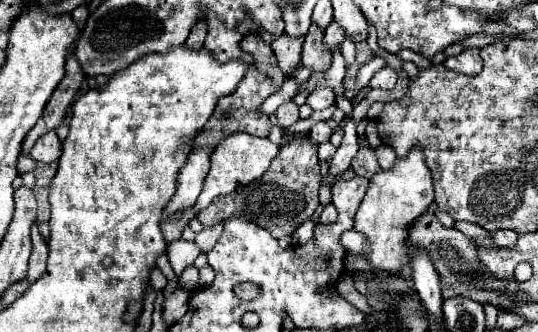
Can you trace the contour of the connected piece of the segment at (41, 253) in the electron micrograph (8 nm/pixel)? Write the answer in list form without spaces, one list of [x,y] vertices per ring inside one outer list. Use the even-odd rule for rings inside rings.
[[[34,222],[32,224],[32,254],[30,254],[28,276],[26,276],[28,284],[32,284],[34,280],[38,280],[44,274],[46,258],[48,258],[48,244],[42,238],[42,234],[38,232],[38,222]]]

